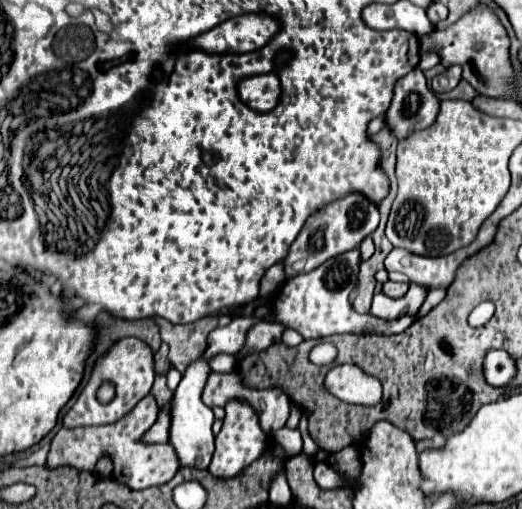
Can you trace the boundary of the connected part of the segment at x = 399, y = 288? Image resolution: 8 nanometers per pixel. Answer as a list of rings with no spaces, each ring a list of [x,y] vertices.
[[[386,281],[386,283],[382,285],[382,291],[384,291],[388,297],[402,297],[402,295],[408,291],[408,283]]]

